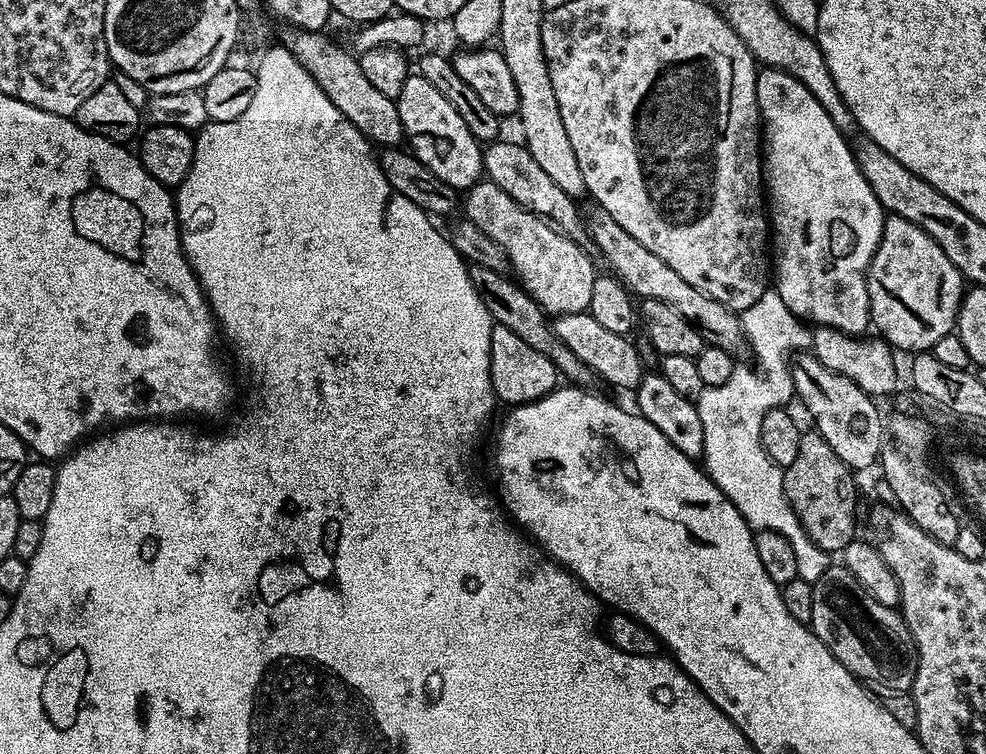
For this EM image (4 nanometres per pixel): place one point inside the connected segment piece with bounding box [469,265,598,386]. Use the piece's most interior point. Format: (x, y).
(510, 305)

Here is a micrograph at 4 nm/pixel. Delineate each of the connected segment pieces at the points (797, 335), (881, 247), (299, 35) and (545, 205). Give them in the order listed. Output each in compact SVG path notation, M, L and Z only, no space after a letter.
M769 290L747 310L739 313L747 347L752 347L761 372L736 366L720 386L708 386L694 401L702 418L703 467L708 477L724 491L753 530L774 531L786 538L797 558L797 577L815 582L830 567L829 553L823 552L806 534L784 496L784 469L766 454L760 437L762 418L771 408L793 403L790 357L812 347L809 325L795 316L775 290Z
M885 215L882 238L868 263L867 274L871 327L877 328L893 349L907 354L926 352L938 338L953 335L966 281L926 230L901 216Z
M303 30L289 31L286 47L294 59L307 70L322 86L326 98L354 122L354 126L373 145L396 146L404 140L402 118L398 118L398 106L394 100L386 98L362 74L362 66L355 55L351 56L344 48L339 48L323 31L305 32Z
M497 138L483 149L484 176L491 180L494 186L498 186L498 190L506 190L506 194L510 194L510 198L514 198L518 206L530 210L530 214L540 216L550 227L558 229L562 235L577 242L587 241L589 235L586 220L582 212L580 216L579 210L576 209L577 201L573 196L566 194L566 190L561 190L548 177L542 166L534 162L530 150L525 148L523 143L516 141L515 144L512 140L504 139Z

